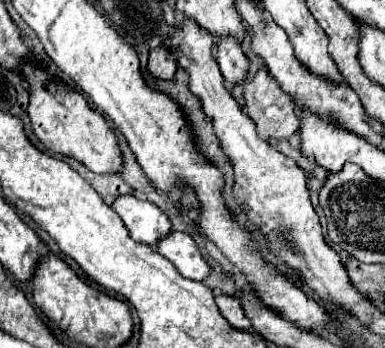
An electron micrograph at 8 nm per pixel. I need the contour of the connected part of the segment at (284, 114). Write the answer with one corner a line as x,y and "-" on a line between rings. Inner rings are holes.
265,69
257,71
255,77
243,81
243,97
245,97
243,111
253,119
253,123
257,125
257,133
263,139
289,139
297,131
295,101
289,95
285,95
277,79
273,79

